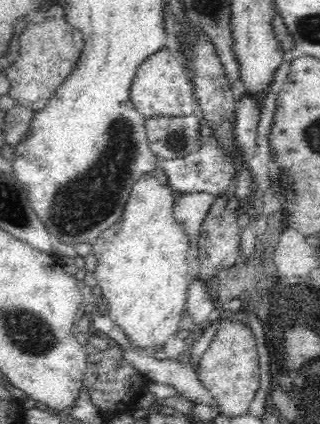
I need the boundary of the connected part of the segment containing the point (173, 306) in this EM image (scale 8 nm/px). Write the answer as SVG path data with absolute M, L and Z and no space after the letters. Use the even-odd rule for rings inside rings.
M151 173L142 175L132 186L133 192L124 206L123 216L111 228L100 233L91 242L91 253L97 258L94 276L101 286L103 300L110 317L123 331L131 346L154 353L181 330L182 316L187 312L189 274L187 255L191 251L191 239L182 231L182 225L174 217L174 196L167 185L162 185Z

